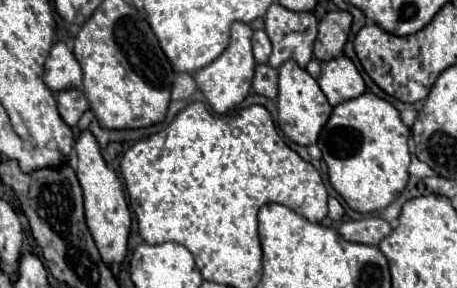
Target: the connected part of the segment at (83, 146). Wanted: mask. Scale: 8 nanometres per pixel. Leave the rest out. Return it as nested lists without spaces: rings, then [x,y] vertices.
[[[84,130],[80,132],[76,144],[74,144],[76,152],[78,152],[78,180],[80,186],[84,190],[84,208],[86,208],[86,224],[92,232],[92,238],[104,258],[104,262],[112,264],[112,262],[122,262],[126,256],[126,246],[128,246],[128,232],[130,232],[130,210],[122,192],[122,182],[116,176],[114,170],[110,170],[100,154],[100,146],[98,140],[94,138],[92,132]]]

